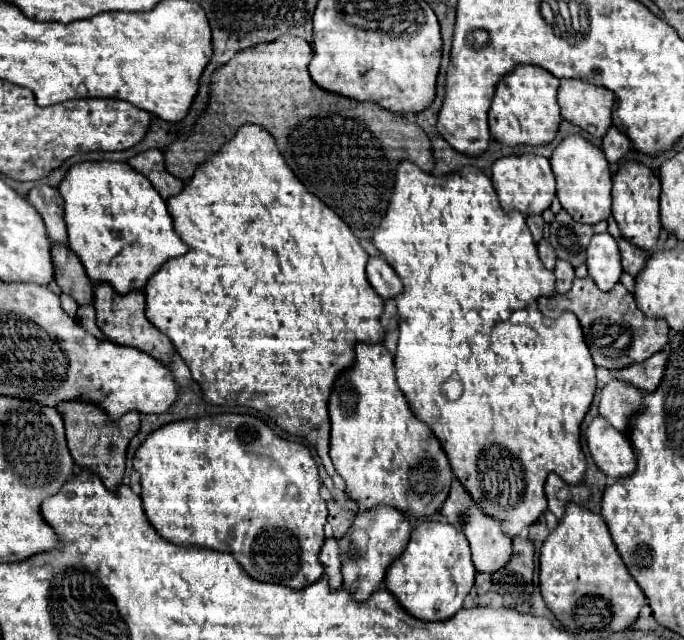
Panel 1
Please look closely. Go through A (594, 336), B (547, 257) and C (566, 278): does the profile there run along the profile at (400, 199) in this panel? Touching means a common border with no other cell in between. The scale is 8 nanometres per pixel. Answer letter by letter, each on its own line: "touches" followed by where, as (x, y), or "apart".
A: touches (575, 317)
B: touches (541, 260)
C: touches (555, 281)

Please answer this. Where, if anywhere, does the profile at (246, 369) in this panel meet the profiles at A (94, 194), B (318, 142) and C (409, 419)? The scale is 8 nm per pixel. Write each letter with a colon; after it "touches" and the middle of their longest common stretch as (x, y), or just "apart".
A: touches (179, 237)
B: touches (291, 171)
C: touches (328, 405)

